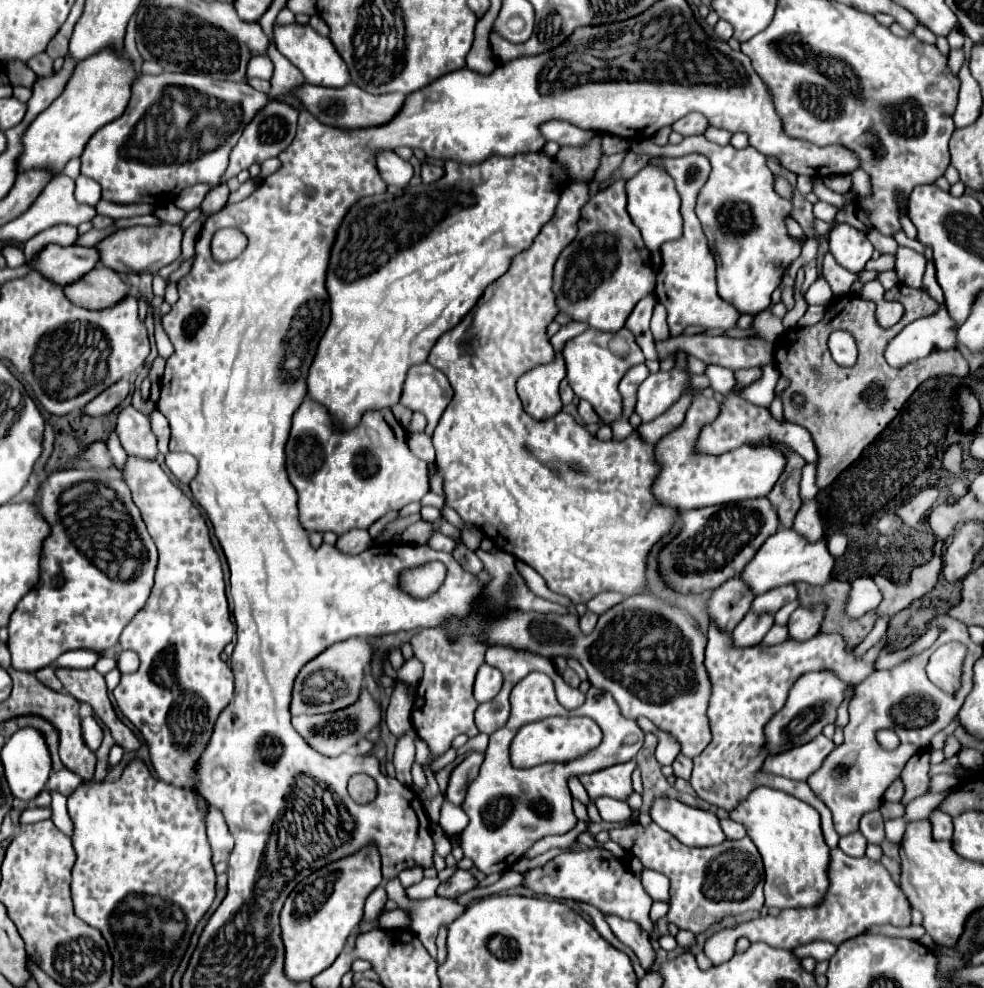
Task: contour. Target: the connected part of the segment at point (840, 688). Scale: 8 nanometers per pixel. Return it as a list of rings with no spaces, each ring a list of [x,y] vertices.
[[[810,672],[796,680],[792,686],[786,706],[776,714],[776,718],[770,718],[766,724],[766,744],[770,754],[782,754],[794,746],[802,746],[816,738],[822,728],[836,720],[836,708],[840,706],[844,698],[846,682],[836,678],[832,672]]]

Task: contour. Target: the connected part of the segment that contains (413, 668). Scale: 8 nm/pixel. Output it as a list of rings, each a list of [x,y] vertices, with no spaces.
[[[413,656],[412,658],[405,660],[403,666],[396,672],[399,679],[401,673],[401,680],[412,685],[417,685],[423,676],[423,664]]]

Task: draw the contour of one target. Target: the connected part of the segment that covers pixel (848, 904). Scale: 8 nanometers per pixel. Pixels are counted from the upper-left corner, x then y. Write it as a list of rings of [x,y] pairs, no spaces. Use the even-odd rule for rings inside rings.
[[[840,848],[830,852],[828,866],[830,886],[822,898],[822,902],[814,908],[788,908],[782,910],[776,918],[752,920],[748,924],[740,924],[732,930],[716,932],[706,940],[704,952],[714,964],[724,964],[734,956],[734,944],[740,936],[746,936],[750,942],[766,942],[774,948],[792,950],[796,946],[804,946],[816,940],[826,940],[832,944],[842,944],[858,934],[862,934],[868,926],[874,924],[894,924],[908,926],[910,924],[910,904],[904,892],[894,884],[888,870],[880,862],[872,862],[868,858],[852,858],[846,856]]]

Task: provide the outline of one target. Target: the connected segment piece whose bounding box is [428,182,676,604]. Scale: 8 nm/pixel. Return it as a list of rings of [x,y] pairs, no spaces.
[[[586,182],[566,184],[560,192],[554,218],[540,230],[532,246],[512,258],[510,270],[484,290],[488,296],[458,326],[444,332],[428,356],[428,362],[444,372],[454,388],[454,398],[432,436],[436,468],[444,480],[446,506],[480,528],[500,550],[532,566],[552,592],[568,596],[574,604],[586,604],[606,590],[626,596],[640,594],[644,590],[646,554],[670,530],[676,518],[676,512],[658,504],[650,492],[652,480],[658,474],[654,446],[644,444],[636,432],[622,442],[602,442],[562,412],[546,420],[534,420],[522,410],[516,394],[520,374],[554,358],[552,344],[546,336],[548,324],[558,314],[552,294],[552,266],[564,246],[574,240],[580,208],[586,202]]]

